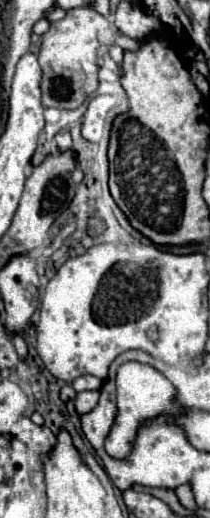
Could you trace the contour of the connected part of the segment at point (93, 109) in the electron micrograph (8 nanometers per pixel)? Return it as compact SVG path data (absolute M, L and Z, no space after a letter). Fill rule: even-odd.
M100 95L90 99L82 121L82 137L86 141L100 141L104 119L106 119L106 113L112 109L112 105L114 105L114 97L110 95Z

